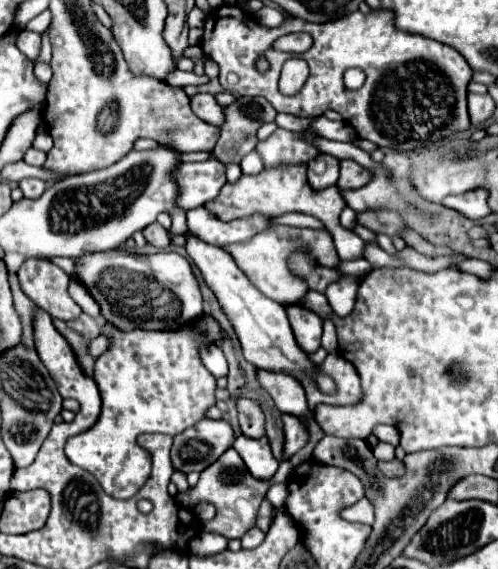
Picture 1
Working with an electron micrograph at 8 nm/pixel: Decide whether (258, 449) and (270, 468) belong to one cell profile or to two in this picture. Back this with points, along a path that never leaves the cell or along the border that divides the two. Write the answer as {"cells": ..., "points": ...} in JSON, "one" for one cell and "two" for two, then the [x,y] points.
{"cells":"one","points":[[257,462]]}

